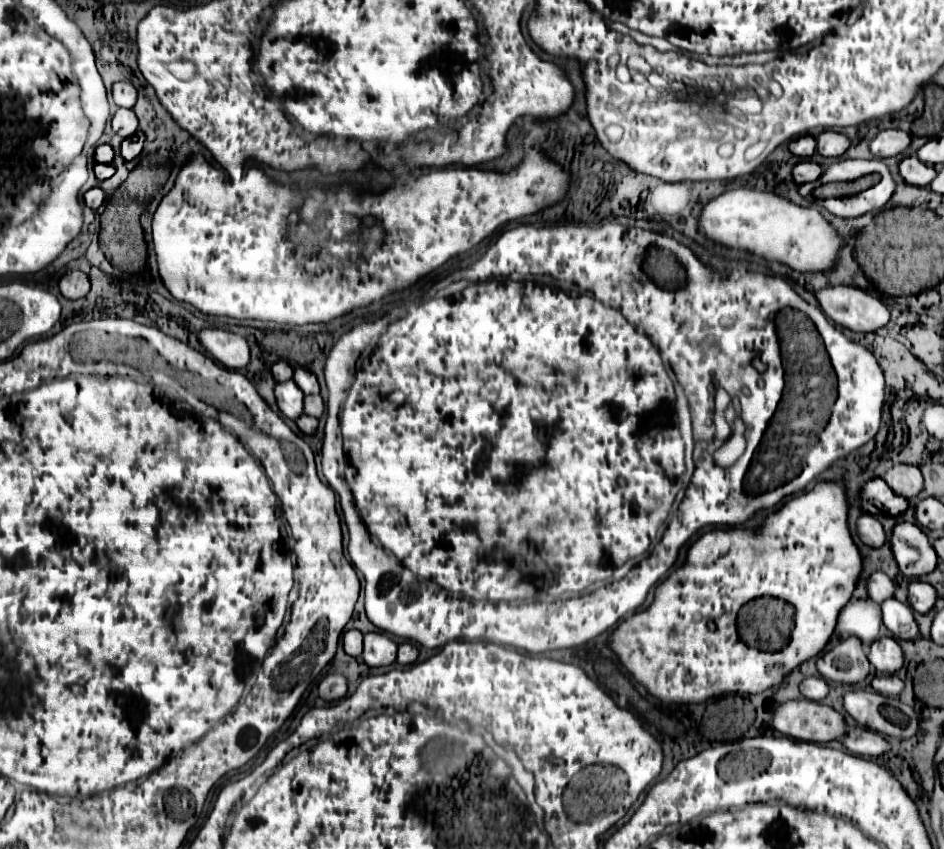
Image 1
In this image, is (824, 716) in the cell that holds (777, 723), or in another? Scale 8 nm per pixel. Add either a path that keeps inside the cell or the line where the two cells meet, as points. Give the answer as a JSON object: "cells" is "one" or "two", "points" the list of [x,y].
{"cells":"one","points":[[779,721]]}

